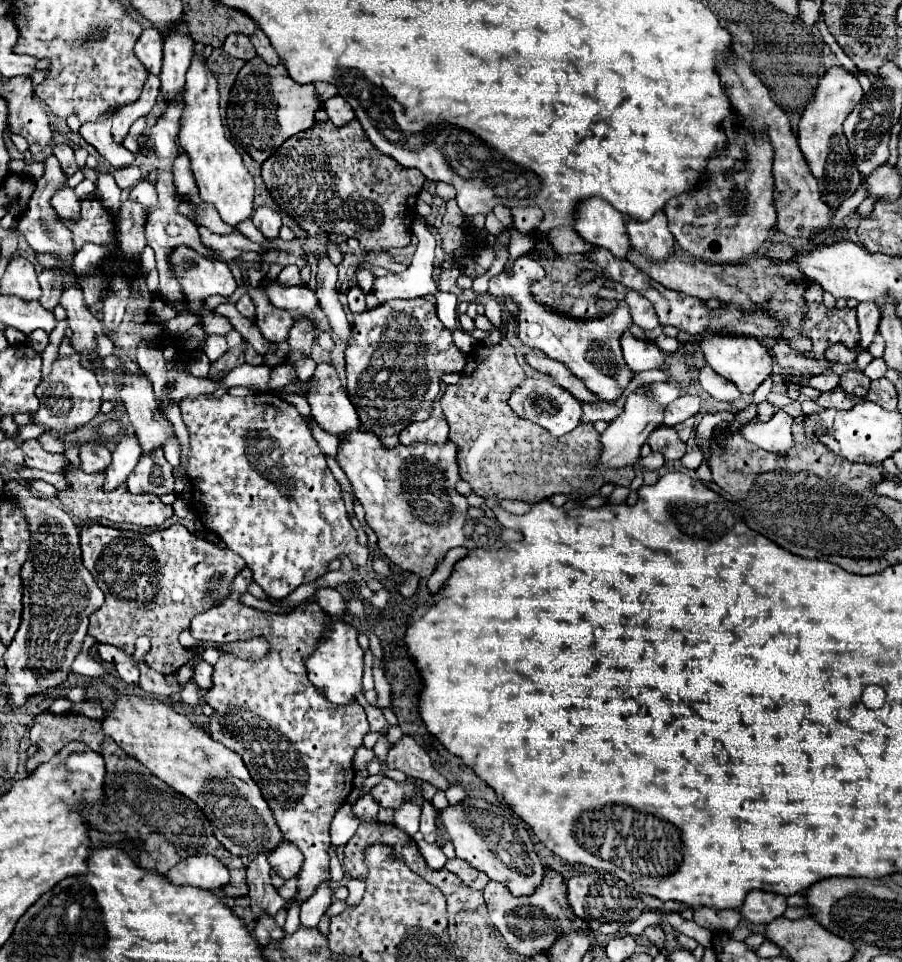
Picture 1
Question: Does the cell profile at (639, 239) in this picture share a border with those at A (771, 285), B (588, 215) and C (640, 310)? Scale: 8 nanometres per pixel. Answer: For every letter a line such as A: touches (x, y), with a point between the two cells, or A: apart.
A: touches (649, 258)
B: touches (627, 233)
C: apart

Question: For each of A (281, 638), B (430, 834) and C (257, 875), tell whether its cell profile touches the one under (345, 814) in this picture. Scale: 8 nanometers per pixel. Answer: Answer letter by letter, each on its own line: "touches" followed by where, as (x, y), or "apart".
A: touches (332, 820)
B: apart
C: apart

